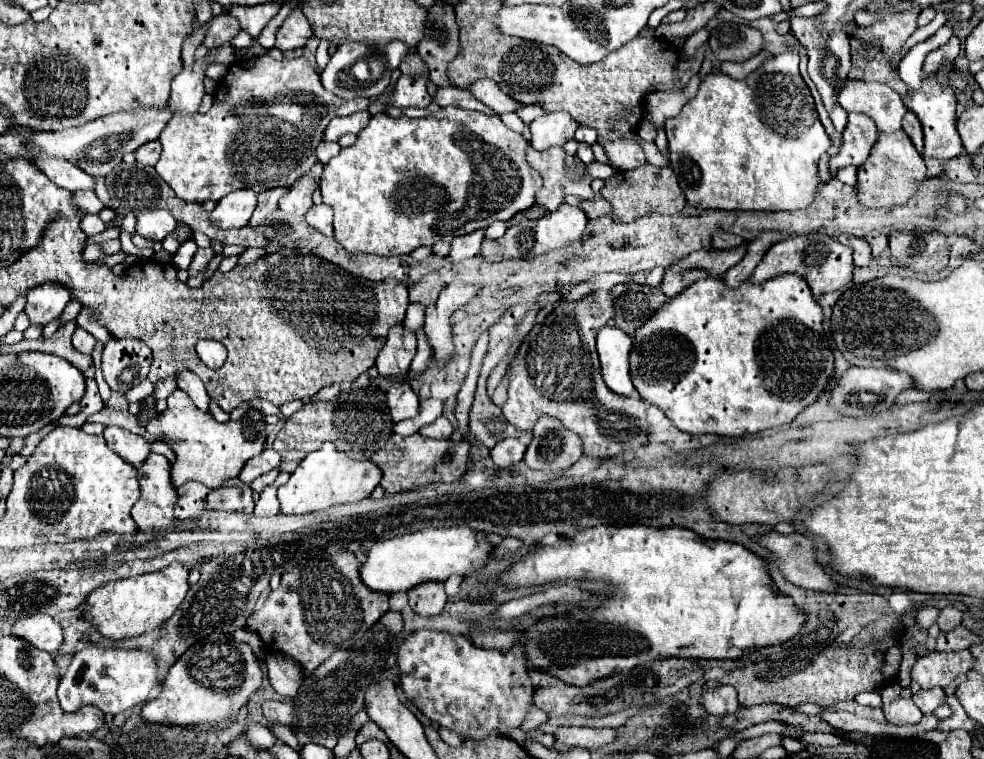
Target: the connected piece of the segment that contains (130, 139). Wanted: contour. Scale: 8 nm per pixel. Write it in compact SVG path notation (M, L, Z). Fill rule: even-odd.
M169 107L165 109L135 109L129 113L111 113L105 117L99 117L87 125L63 129L57 133L35 133L33 143L47 151L53 157L65 157L73 161L77 167L87 171L89 175L107 175L109 169L113 169L113 163L119 163L125 153L137 151L141 145L159 139L161 131L173 117L173 111Z

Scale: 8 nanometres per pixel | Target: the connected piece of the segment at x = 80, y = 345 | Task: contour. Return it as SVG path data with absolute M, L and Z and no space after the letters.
M81 327L75 329L75 333L73 333L73 347L79 353L91 353L93 347L95 347L95 343L97 343L97 339L89 331L85 331Z

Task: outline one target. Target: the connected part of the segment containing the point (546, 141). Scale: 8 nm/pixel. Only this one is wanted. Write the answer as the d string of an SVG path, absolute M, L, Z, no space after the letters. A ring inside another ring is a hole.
M565 111L545 113L531 123L531 145L537 151L545 151L549 147L563 147L569 139L573 139L577 131L577 121L569 117Z

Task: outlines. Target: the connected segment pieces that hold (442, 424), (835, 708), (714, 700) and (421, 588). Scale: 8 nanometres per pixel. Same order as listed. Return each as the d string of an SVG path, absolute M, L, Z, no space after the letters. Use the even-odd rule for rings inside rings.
M441 415L435 423L421 427L419 433L425 435L425 437L431 437L431 439L449 439L451 433L453 433L453 425L451 425L451 421L447 417Z
M841 701L841 705L831 705L827 709L821 709L813 703L804 703L795 709L809 716L819 716L825 719L831 727L841 729L841 731L867 733L871 729L871 733L889 733L889 735L899 735L899 737L911 737L911 735L919 735L925 731L933 731L939 723L937 717L923 715L923 719L917 725L897 727L885 721L882 707L863 706L857 701Z
M717 685L717 687L707 687L701 697L699 697L701 707L711 713L711 715L727 715L735 713L739 703L737 703L737 691L731 685Z
M429 581L413 587L409 593L409 605L413 611L417 611L423 617L431 617L443 611L447 595L445 587L439 581Z

